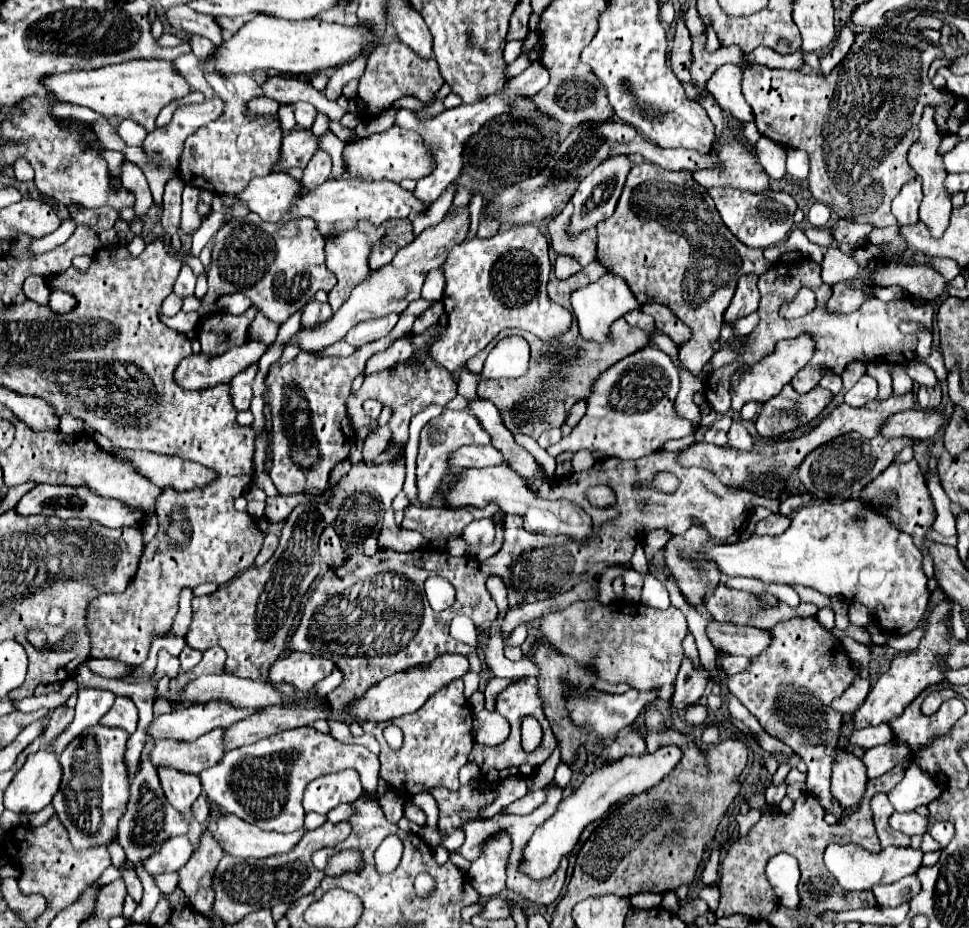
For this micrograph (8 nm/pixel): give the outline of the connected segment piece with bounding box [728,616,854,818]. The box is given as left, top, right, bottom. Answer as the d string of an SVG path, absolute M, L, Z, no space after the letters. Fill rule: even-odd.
M814 616L778 622L770 632L772 632L772 644L760 656L752 658L752 664L746 672L740 672L728 678L730 694L734 694L758 718L758 722L770 736L782 740L796 754L802 756L802 760L808 766L808 782L806 782L808 792L822 804L826 812L832 812L836 818L842 818L844 810L838 804L834 804L834 798L830 794L830 768L832 768L832 760L836 758L842 714L832 710L830 702L852 684L854 680L852 662L848 660L844 648L836 648L838 640L828 630L824 630Z

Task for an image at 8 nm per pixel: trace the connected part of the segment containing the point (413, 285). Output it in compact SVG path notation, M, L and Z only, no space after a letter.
M466 208L456 210L454 216L444 218L440 224L436 224L432 228L426 228L408 246L400 248L390 264L382 266L366 282L358 284L352 290L350 298L342 304L342 308L338 312L334 312L330 322L320 324L316 328L302 328L298 334L300 348L318 352L318 350L324 350L324 348L336 344L338 340L342 340L348 334L348 330L362 320L382 318L388 314L402 314L412 300L420 298L420 290L422 290L426 274L434 268L440 268L448 256L448 248L454 248L456 244L460 244L460 240L466 240L466 234L468 234L468 210Z

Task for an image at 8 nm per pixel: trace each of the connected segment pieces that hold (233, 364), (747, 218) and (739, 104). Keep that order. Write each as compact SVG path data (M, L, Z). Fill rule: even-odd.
M248 340L244 346L232 348L216 358L210 358L204 352L192 354L178 364L174 372L174 380L186 390L224 384L230 382L238 372L242 372L250 364L258 362L264 352L266 352L264 344Z
M712 188L708 190L708 194L712 196L716 210L720 212L722 222L728 226L728 230L750 248L768 248L786 238L788 230L794 224L794 212L798 210L796 200L790 194L776 190L748 192L734 188Z
M735 64L720 66L714 76L708 80L706 88L716 98L724 114L736 118L738 122L754 120L752 108L742 96L742 69Z

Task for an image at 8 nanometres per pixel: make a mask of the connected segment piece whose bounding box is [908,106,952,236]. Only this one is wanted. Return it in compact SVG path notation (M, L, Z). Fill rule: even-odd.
M926 106L922 120L920 120L920 138L916 140L916 144L912 144L912 148L908 150L908 164L912 166L912 170L918 174L918 178L922 180L922 188L924 188L924 200L920 206L920 220L932 228L930 232L934 236L940 236L944 232L944 228L948 226L950 220L950 210L952 210L952 196L948 196L948 192L944 192L944 180L946 180L946 172L944 172L944 162L942 156L938 154L940 142L944 138L944 134L940 132L940 128L936 128L936 120L934 120L934 108Z

